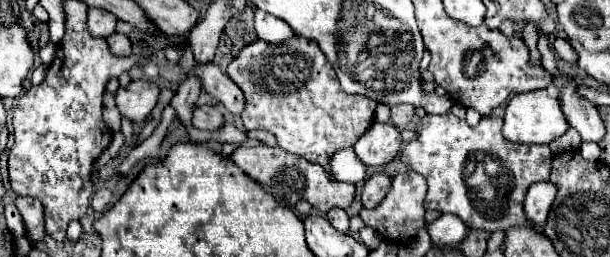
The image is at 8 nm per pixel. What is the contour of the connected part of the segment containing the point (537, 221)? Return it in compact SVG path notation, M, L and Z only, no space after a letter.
M550 181L534 183L524 199L524 215L528 221L532 221L536 227L542 227L546 223L550 205L556 197L556 187L552 187Z

